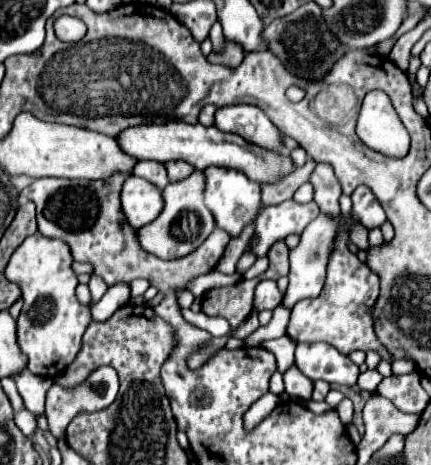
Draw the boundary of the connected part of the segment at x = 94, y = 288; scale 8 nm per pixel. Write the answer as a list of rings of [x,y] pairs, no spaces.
[[[92,275],[88,287],[90,287],[90,293],[92,293],[92,303],[96,303],[106,293],[106,289],[108,289],[108,285],[104,283],[104,279],[98,277],[98,275]]]

